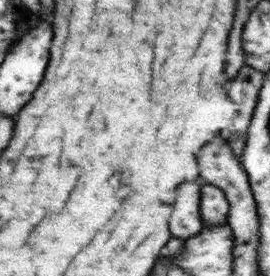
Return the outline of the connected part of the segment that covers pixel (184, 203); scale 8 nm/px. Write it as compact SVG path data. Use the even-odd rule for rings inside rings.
M186 183L182 191L178 191L178 207L174 207L174 219L170 219L170 231L174 237L182 241L196 238L206 228L200 209L198 183Z

